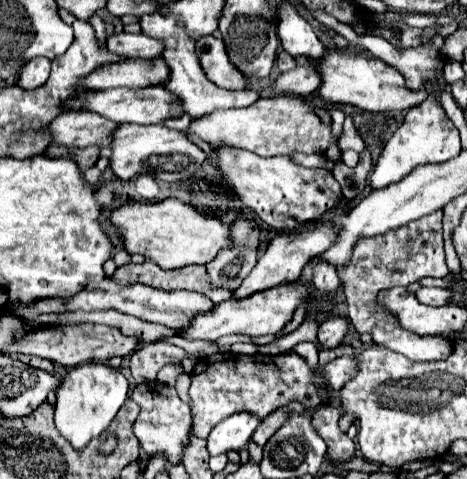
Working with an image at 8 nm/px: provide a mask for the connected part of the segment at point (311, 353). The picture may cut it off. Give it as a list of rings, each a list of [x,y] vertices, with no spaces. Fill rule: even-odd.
[[[296,344],[294,352],[298,352],[312,368],[318,366],[318,350],[314,344]]]

